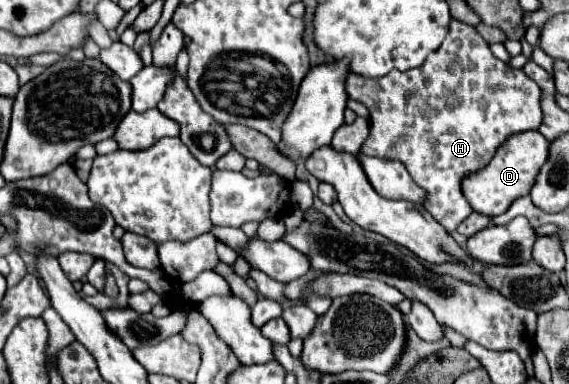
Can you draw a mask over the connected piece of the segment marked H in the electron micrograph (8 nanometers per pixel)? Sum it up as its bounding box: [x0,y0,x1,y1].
[346,20,542,232]

